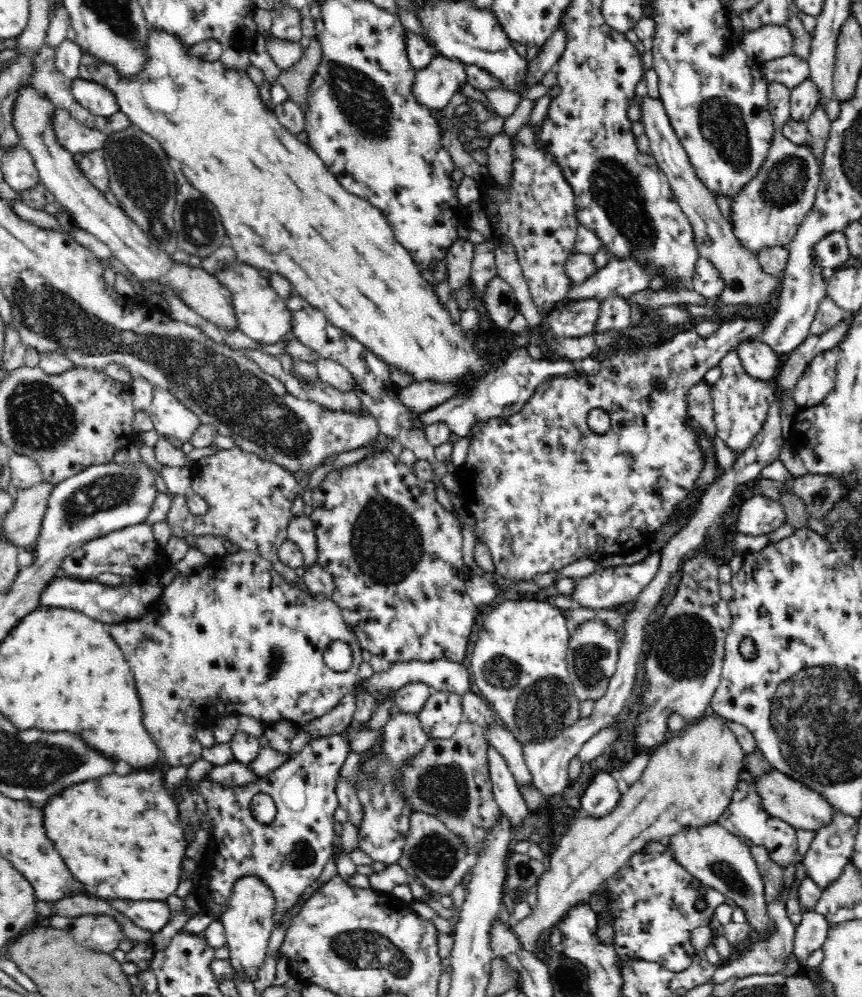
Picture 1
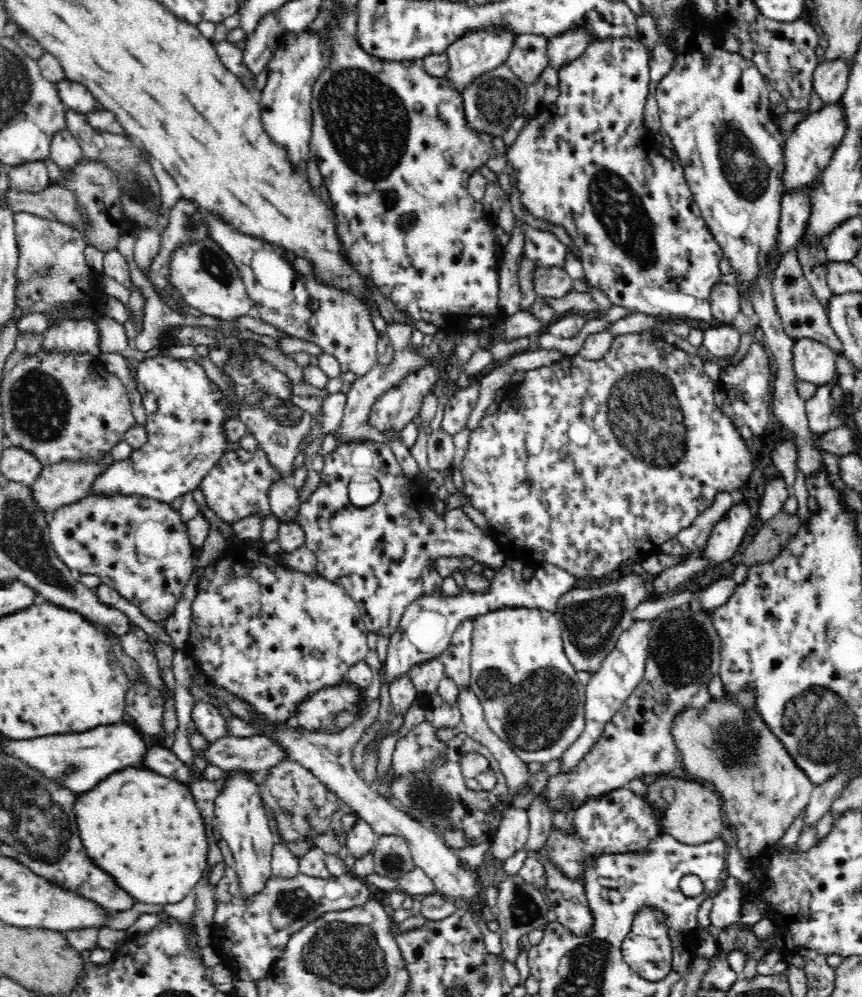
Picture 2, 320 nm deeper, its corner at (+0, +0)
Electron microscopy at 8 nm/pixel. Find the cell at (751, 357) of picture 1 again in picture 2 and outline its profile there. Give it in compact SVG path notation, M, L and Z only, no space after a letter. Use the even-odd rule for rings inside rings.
M731 324L710 326L704 331L703 345L716 357L733 356L742 342L741 334Z

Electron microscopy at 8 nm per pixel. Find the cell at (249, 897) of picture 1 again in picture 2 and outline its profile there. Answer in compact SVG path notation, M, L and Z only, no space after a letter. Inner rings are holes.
M244 770L230 771L228 782L222 794L213 804L216 826L234 857L233 871L237 877L237 892L243 900L254 900L258 894L266 890L266 884L273 876L272 854L274 853L277 836L271 833L269 820L257 786L245 778Z

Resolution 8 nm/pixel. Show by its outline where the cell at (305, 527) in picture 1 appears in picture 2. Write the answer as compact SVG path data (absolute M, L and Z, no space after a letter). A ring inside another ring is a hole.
M276 482L270 488L270 506L281 523L295 522L300 505L300 493L289 482Z

